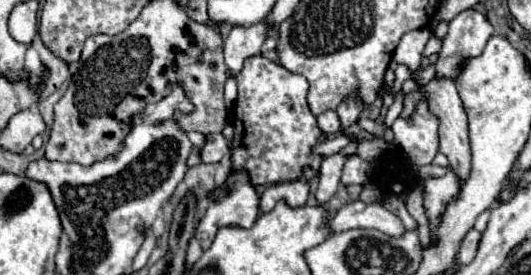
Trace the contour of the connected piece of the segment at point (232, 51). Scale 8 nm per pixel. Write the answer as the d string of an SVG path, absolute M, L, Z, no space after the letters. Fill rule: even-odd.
M265 23L249 25L243 29L231 29L231 33L225 35L225 65L229 69L229 79L225 83L225 103L231 109L233 101L237 97L237 85L235 85L235 75L243 69L243 61L247 57L253 57L259 53L263 41L265 41Z

